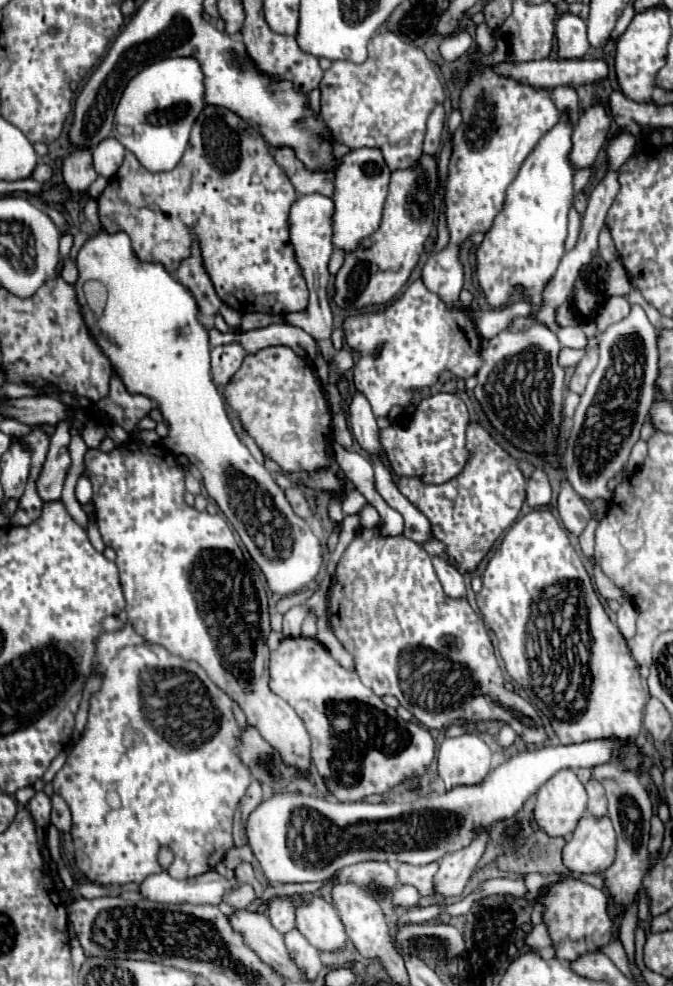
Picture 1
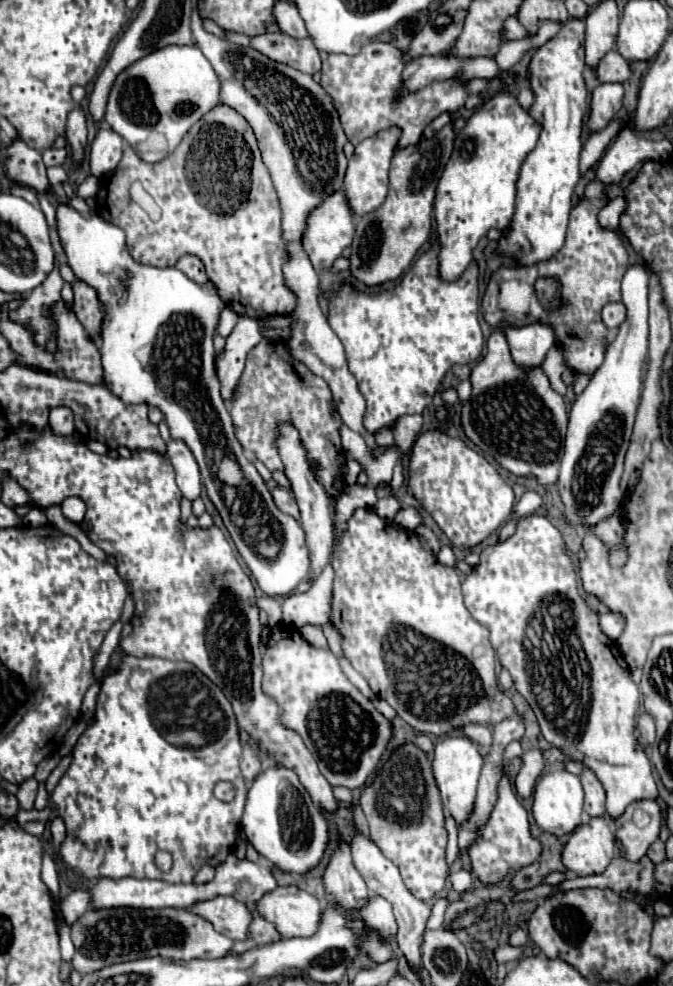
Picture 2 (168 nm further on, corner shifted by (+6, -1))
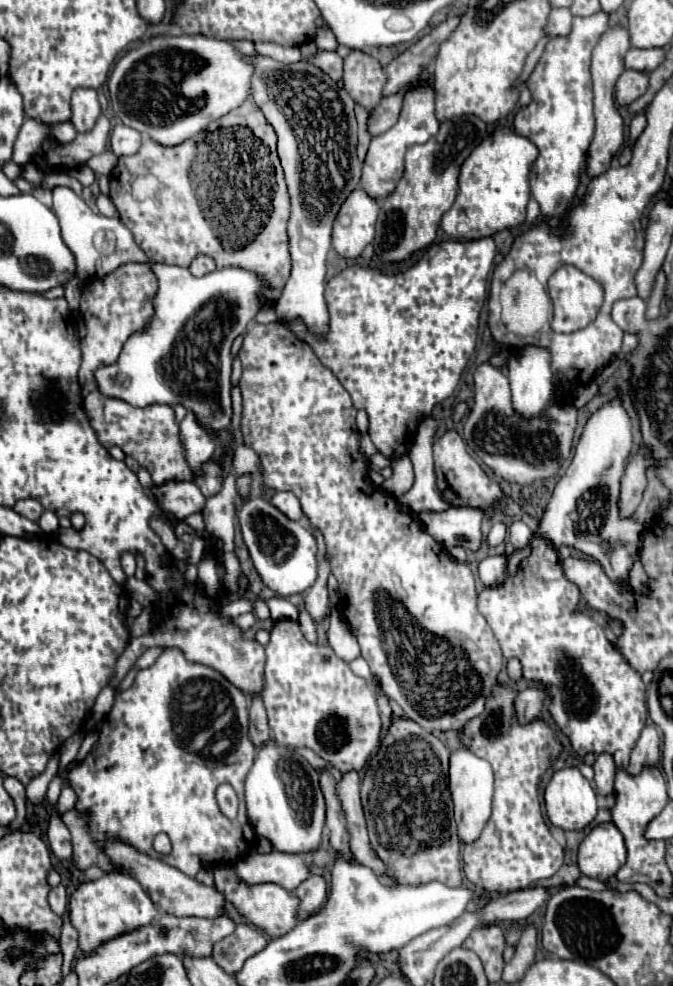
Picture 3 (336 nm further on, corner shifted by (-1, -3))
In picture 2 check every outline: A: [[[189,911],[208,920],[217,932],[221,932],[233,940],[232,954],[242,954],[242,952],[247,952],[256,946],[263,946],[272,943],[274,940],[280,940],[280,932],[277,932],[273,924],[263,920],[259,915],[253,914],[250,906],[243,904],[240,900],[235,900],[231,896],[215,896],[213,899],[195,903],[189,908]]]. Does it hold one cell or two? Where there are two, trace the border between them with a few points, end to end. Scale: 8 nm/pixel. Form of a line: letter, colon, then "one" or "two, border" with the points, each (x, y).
A: two, border (254, 914), (248, 925), (247, 936), (234, 941)

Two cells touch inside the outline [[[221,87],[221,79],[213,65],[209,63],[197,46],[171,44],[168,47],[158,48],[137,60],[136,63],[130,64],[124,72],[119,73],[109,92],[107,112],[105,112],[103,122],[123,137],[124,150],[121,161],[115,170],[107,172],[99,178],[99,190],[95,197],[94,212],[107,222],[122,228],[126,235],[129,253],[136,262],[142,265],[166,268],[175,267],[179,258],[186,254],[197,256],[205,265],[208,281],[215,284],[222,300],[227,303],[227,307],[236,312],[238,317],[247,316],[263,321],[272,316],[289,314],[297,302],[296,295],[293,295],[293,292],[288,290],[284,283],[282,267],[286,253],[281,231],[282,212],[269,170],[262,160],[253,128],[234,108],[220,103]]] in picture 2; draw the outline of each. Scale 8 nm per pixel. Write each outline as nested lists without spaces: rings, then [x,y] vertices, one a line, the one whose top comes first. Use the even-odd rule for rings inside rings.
[[[171,44],[158,48],[130,64],[113,82],[103,122],[123,137],[145,163],[156,163],[172,155],[187,131],[220,103],[221,79],[197,46]]]
[[[219,103],[215,108],[211,109],[211,111],[207,112],[205,116],[202,116],[201,120],[193,124],[190,131],[187,131],[187,134],[185,134],[172,155],[156,163],[145,163],[137,152],[134,151],[134,148],[130,147],[130,144],[125,142],[121,161],[117,164],[115,170],[107,172],[99,178],[99,190],[95,200],[94,212],[101,216],[102,219],[107,220],[107,222],[122,228],[122,231],[124,231],[126,235],[126,245],[129,249],[129,253],[136,262],[142,265],[166,268],[175,267],[179,258],[186,256],[186,254],[197,256],[202,260],[203,265],[205,265],[208,281],[215,284],[222,300],[227,303],[227,307],[238,314],[238,317],[247,316],[263,321],[272,316],[287,315],[295,308],[297,297],[286,288],[282,271],[286,253],[281,231],[282,212],[277,192],[269,170],[265,167],[262,160],[261,151],[259,151],[259,145],[253,128],[251,128],[249,122],[247,122],[239,112],[234,110],[234,108]]]

